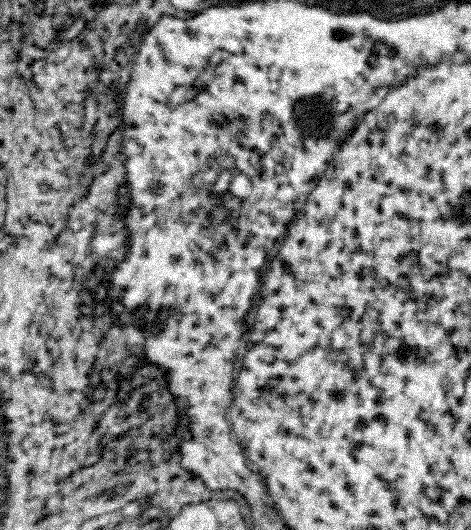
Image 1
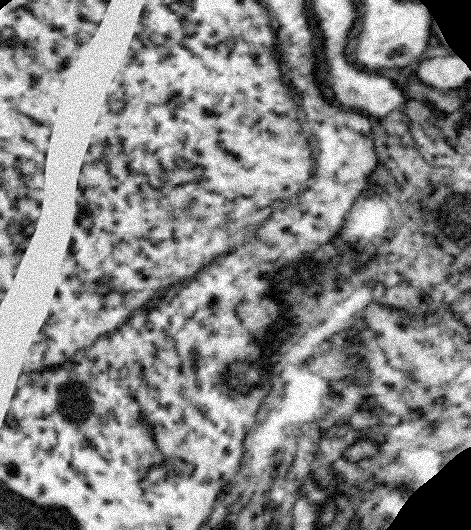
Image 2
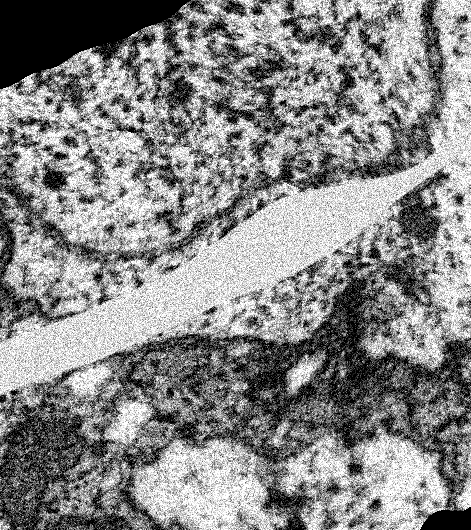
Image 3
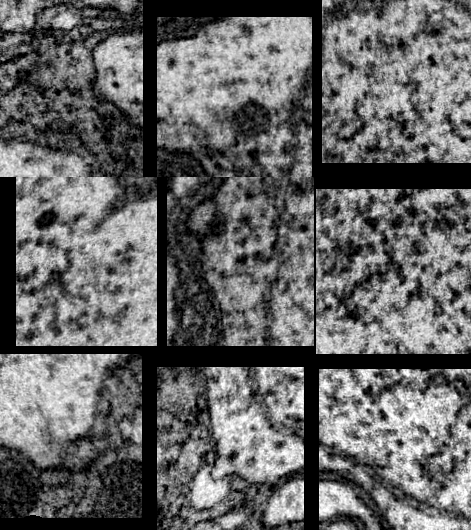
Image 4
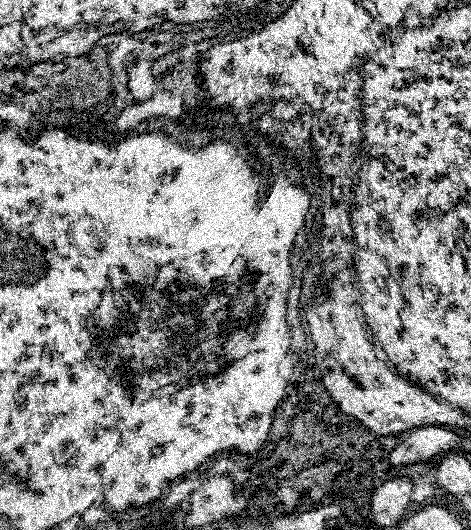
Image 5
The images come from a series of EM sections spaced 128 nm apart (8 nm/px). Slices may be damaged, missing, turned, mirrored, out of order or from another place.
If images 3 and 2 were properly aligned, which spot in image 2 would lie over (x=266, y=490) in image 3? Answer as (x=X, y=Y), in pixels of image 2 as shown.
(x=348, y=419)

